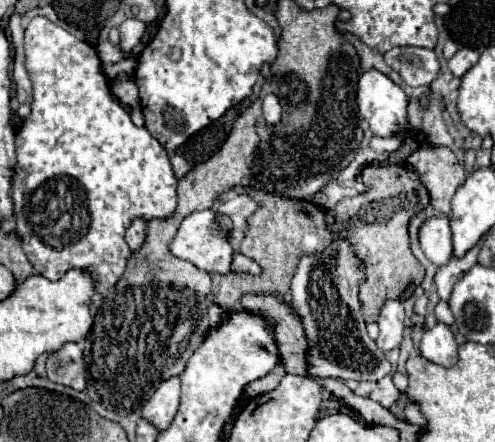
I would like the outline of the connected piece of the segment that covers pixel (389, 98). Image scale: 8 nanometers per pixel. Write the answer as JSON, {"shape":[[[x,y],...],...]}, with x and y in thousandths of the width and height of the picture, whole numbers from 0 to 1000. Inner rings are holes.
{"shape":[[[749,154],[725,176],[721,240],[758,308],[794,308],[826,290],[822,213],[778,167]]]}

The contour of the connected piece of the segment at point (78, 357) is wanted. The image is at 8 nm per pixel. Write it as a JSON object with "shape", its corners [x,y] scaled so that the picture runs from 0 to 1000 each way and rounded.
{"shape":[[[131,778],[95,810],[95,851],[103,864],[131,869],[147,882],[172,882],[172,814],[156,778]]]}

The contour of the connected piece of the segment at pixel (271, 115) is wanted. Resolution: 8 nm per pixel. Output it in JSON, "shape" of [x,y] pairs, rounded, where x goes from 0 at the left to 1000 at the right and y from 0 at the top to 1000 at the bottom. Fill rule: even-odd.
{"shape":[[[543,213],[531,222],[531,262],[535,262],[539,281],[564,281],[568,253],[572,249],[568,249],[568,235],[564,235],[556,213]]]}

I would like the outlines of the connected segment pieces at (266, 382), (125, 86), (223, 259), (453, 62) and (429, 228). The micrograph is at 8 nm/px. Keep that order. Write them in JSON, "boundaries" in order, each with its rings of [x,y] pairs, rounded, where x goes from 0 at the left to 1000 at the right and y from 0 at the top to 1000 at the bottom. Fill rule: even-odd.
{"boundaries":[[[[568,810],[564,824],[556,824],[556,833],[539,851],[531,851],[531,855],[511,860],[507,869],[499,869],[499,878],[495,878],[499,896],[527,896],[527,891],[539,891],[539,887],[556,882],[560,869],[564,869],[564,860],[572,855],[572,846],[576,846],[576,819]]],[[[257,181],[257,186],[228,186],[224,208],[240,222],[242,233],[261,238],[265,244],[281,240],[281,217],[277,217],[277,195],[273,186]]],[[[402,475],[402,480],[386,480],[382,489],[374,489],[354,538],[341,548],[341,566],[349,579],[382,588],[382,593],[398,597],[398,606],[406,606],[414,615],[434,615],[434,620],[459,620],[463,615],[467,575],[471,575],[459,529],[434,507],[434,480],[430,475]]],[[[931,109],[931,113],[907,136],[907,154],[911,154],[911,163],[915,163],[919,172],[931,176],[952,149],[964,145],[964,136],[968,136],[964,113],[956,113],[956,109]]],[[[871,489],[846,511],[846,557],[859,570],[859,579],[883,597],[895,602],[911,588],[915,575],[915,548],[911,548],[911,516],[903,489]]]]}

